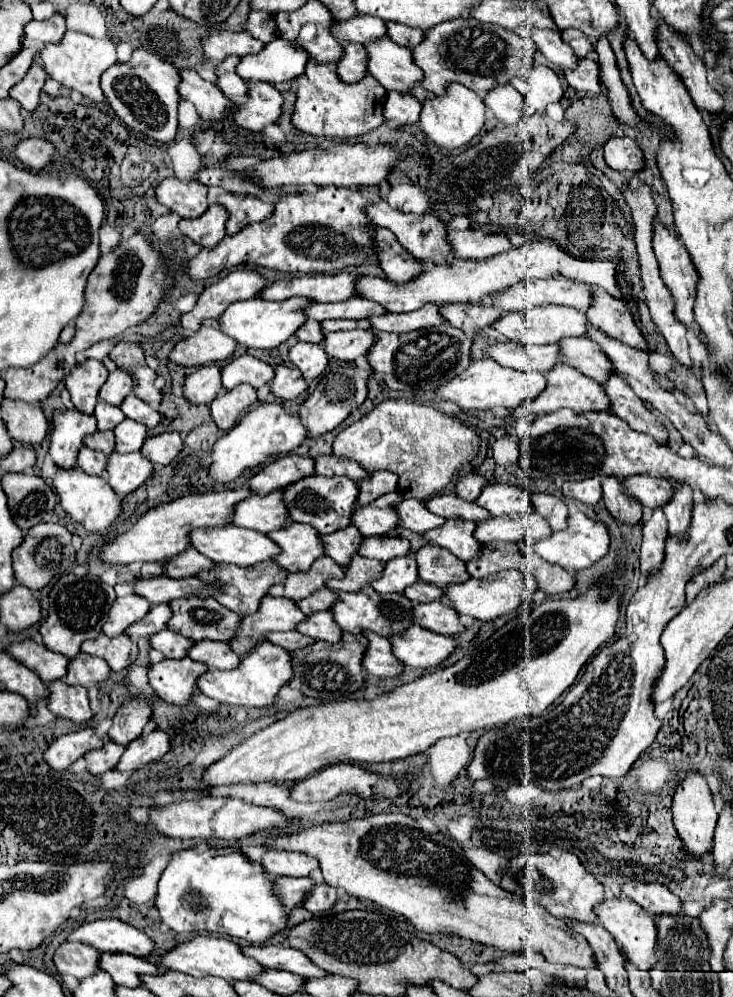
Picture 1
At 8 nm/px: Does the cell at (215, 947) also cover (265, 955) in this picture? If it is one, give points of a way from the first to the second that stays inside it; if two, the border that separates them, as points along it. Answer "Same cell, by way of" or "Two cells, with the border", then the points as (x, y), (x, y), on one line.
Two cells, with the border (240, 944), (241, 952), (245, 956), (250, 956), (251, 958), (253, 958), (253, 960), (256, 960), (264, 968)

